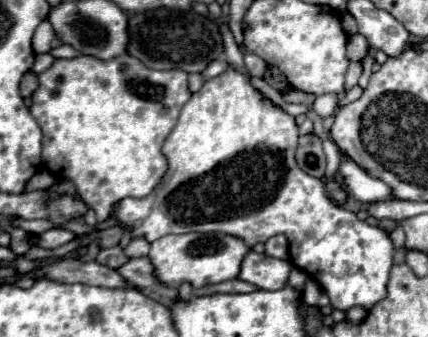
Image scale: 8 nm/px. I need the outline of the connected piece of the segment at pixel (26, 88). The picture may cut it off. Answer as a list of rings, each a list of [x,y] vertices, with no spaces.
[[[27,73],[23,79],[21,79],[21,95],[23,97],[29,97],[37,87],[37,75],[35,73]]]

